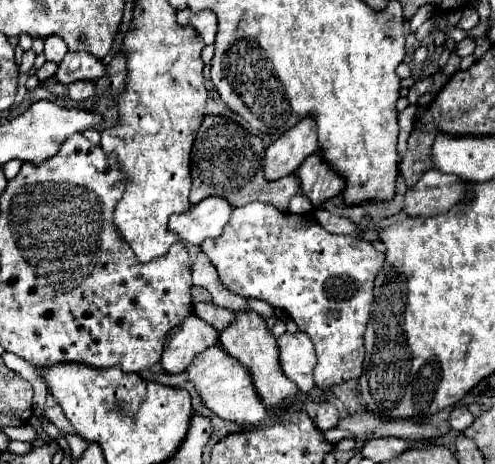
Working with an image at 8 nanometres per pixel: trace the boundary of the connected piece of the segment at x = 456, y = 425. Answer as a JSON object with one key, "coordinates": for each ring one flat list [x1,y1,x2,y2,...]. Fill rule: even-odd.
{"coordinates":[[454,407,450,411,450,427,454,431,464,431,472,421,474,421,474,417,466,407]]}

